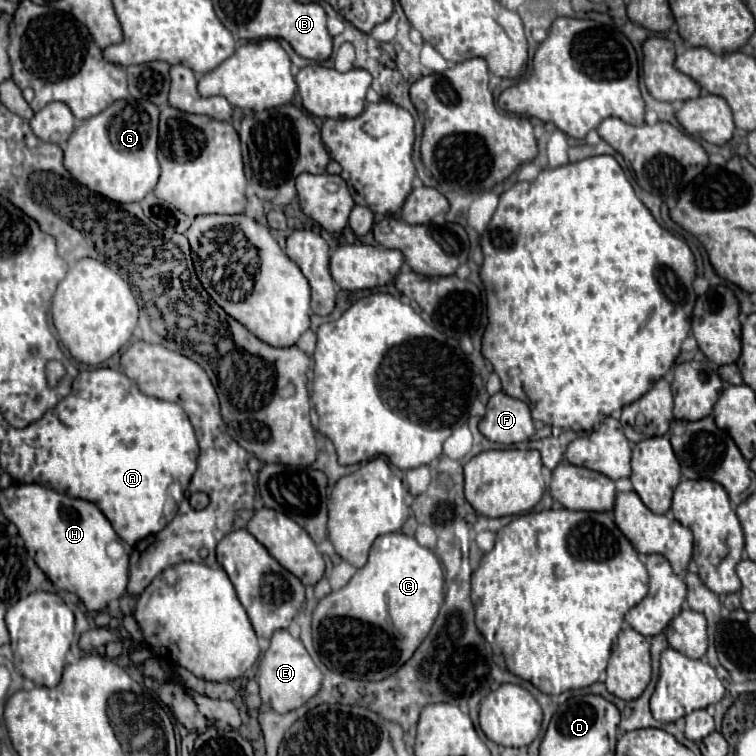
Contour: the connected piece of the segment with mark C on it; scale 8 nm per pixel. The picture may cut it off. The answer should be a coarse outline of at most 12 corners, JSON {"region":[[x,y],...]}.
{"region":[[402,528],[314,610],[322,662],[392,676],[444,602],[432,550]]}

